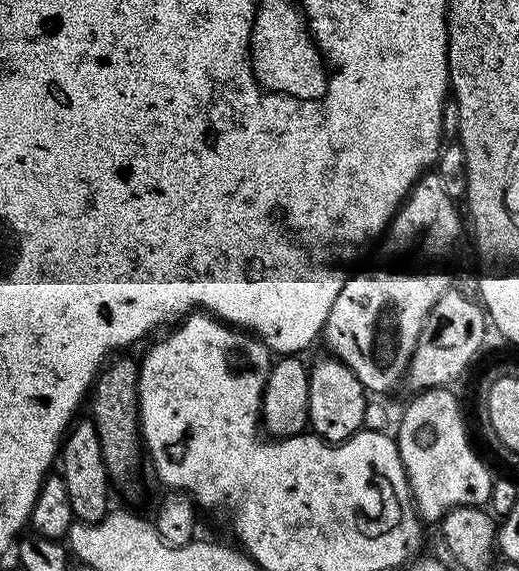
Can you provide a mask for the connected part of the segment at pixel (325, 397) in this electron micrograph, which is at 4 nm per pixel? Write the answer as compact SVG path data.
M333 356L325 357L316 363L312 362L309 369L309 429L325 443L340 444L361 431L364 425L368 392L349 367Z

